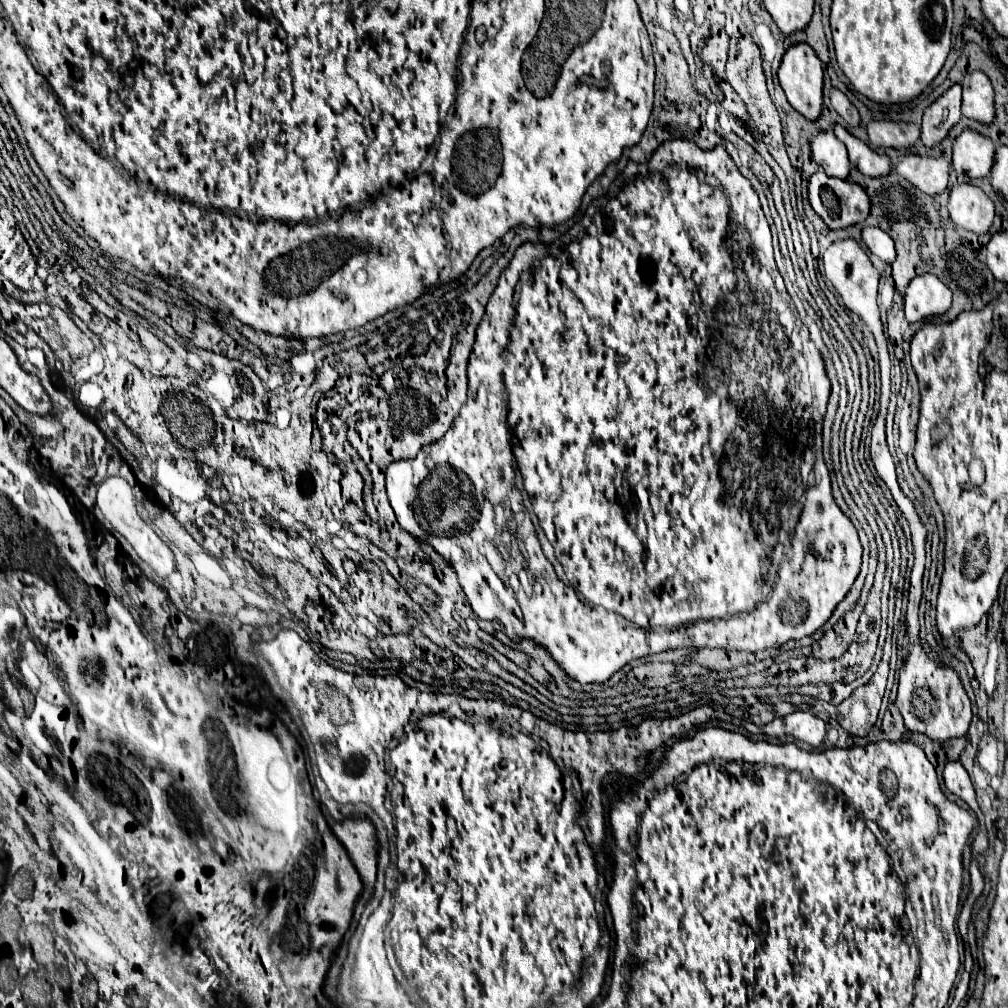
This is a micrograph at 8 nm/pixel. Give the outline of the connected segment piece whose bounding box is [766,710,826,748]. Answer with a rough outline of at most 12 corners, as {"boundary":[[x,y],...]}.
{"boundary":[[792,712],[771,722],[766,735],[804,740],[814,748],[826,738],[826,724],[814,714]]}

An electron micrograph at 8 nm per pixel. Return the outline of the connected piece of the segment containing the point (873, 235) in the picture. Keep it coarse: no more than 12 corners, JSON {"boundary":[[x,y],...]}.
{"boundary":[[862,230],[868,250],[882,262],[896,258],[894,242],[884,230]]}

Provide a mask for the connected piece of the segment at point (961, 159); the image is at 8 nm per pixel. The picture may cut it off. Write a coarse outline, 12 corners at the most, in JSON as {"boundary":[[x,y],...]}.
{"boundary":[[966,128],[954,140],[952,168],[984,178],[994,166],[996,146]]}

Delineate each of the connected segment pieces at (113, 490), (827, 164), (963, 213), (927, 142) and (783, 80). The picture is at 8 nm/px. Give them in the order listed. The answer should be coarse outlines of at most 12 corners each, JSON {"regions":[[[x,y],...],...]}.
{"regions":[[[110,476],[98,508],[162,578],[174,554],[144,522],[130,484]],[[832,130],[812,140],[812,158],[828,176],[848,178],[850,160]],[[974,184],[952,188],[948,212],[956,226],[986,234],[994,202]],[[954,84],[926,108],[920,140],[940,144],[962,118],[962,86]],[[808,44],[788,48],[778,70],[788,102],[822,114],[822,66]]]}

